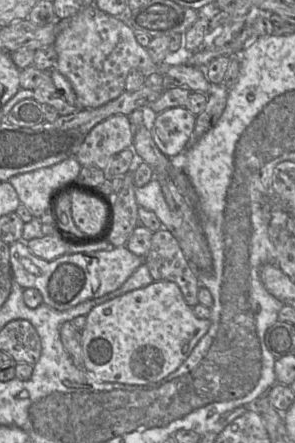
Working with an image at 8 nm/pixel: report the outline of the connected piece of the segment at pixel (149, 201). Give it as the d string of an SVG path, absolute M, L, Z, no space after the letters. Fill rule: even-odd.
M152 179L146 185L136 188L136 202L140 207L151 210L163 224L163 228L174 230L174 216L165 201L161 185L156 179Z

